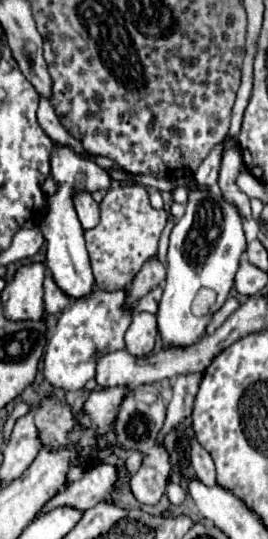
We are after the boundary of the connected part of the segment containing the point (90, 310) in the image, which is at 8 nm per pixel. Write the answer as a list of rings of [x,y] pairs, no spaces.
[[[92,290],[90,294],[76,298],[68,310],[58,318],[56,332],[46,346],[44,376],[54,388],[80,390],[88,380],[95,377],[96,360],[106,352],[124,348],[124,334],[132,324],[132,308],[126,306],[128,290]]]

